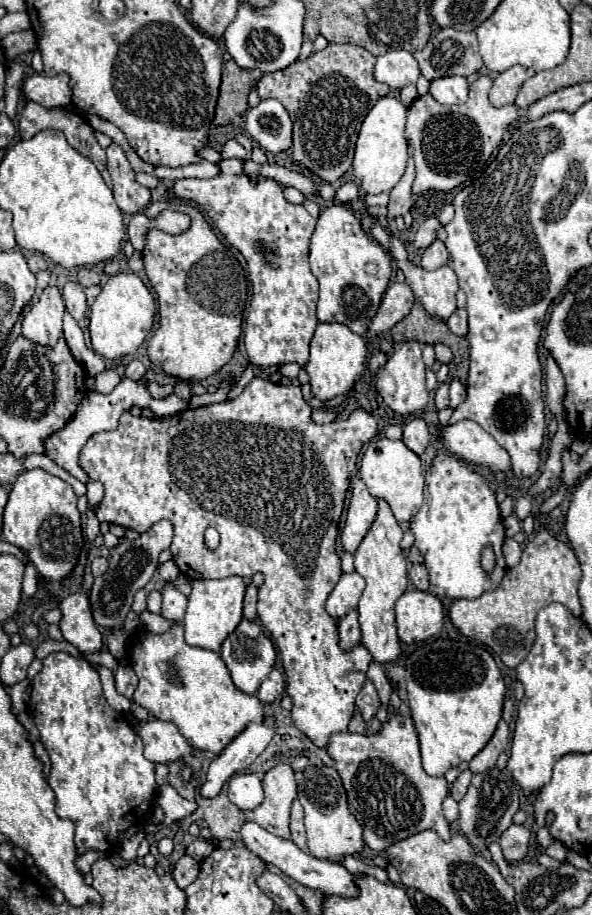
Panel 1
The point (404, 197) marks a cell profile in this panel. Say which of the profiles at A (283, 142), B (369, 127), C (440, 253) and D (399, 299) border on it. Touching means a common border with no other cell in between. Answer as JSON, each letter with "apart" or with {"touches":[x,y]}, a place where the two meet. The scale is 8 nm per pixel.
{"A":"apart","B":{"touches":[401,177]},"C":"apart","D":"apart"}

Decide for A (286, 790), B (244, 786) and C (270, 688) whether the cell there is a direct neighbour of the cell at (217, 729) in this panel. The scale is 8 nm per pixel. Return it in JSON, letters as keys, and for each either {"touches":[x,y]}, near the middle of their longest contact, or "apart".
{"A":"apart","B":"apart","C":{"touches":[261,701]}}

